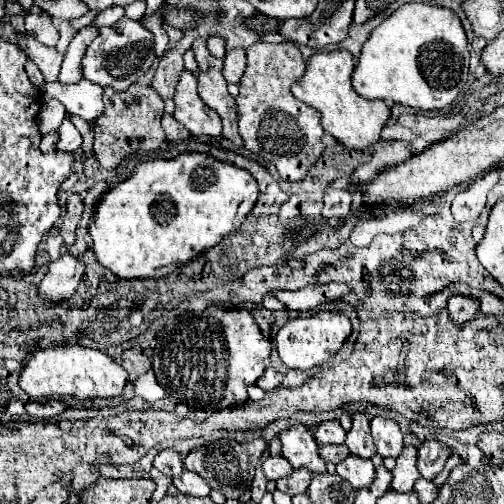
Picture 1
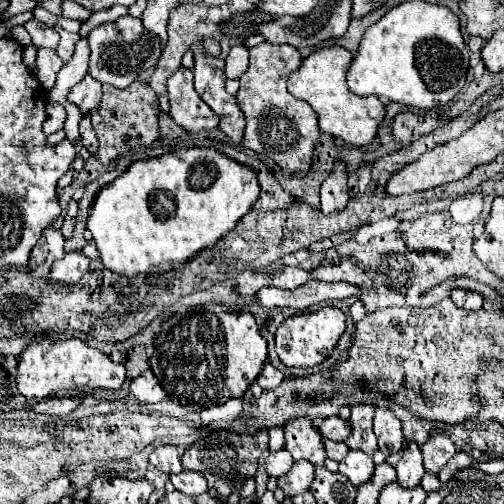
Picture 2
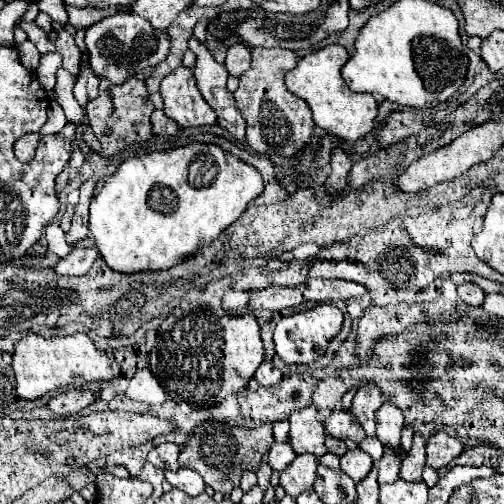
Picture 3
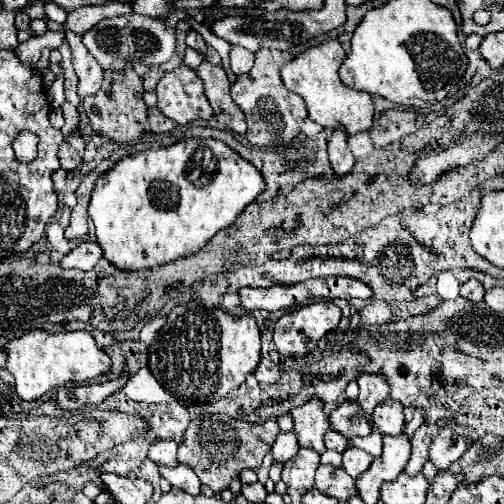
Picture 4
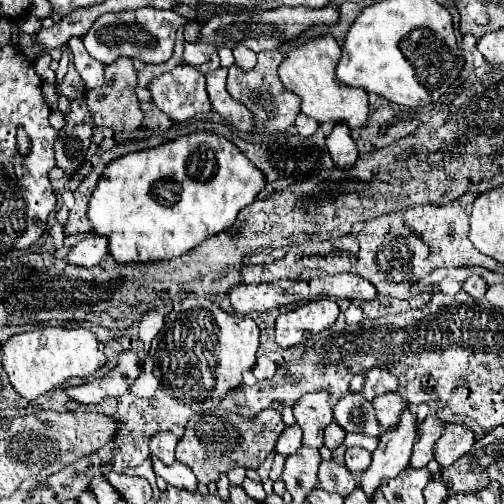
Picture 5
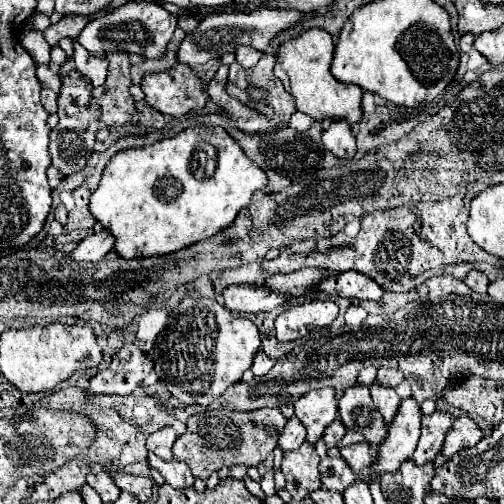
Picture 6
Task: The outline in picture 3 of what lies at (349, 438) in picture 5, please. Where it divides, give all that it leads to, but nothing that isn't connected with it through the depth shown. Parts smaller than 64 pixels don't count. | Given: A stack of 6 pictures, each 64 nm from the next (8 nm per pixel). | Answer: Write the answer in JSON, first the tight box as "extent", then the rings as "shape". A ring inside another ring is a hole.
{"extent":[360,436,384,462],"shape":[[[374,436],[372,438],[364,438],[364,442],[360,442],[360,450],[368,452],[374,462],[378,462],[382,458],[382,454],[384,454],[384,446]]]}

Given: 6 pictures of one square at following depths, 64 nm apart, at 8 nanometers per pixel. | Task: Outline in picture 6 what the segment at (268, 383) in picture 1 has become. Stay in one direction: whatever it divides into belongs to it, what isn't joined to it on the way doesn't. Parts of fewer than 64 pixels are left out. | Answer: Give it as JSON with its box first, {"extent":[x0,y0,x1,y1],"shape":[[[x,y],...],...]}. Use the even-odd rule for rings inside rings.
{"extent":[252,350,274,376],"shape":[[[262,350],[254,356],[254,362],[252,362],[252,372],[254,372],[254,376],[264,376],[266,372],[270,372],[270,368],[274,366],[274,360],[272,358],[268,358]]]}

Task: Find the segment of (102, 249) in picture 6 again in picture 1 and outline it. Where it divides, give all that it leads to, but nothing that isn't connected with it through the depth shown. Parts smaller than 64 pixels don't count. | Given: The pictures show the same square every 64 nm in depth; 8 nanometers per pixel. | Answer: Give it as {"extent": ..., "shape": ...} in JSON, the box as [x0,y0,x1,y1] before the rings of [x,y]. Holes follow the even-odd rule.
{"extent":[38,254,84,302],"shape":[[[64,254],[60,260],[50,262],[50,270],[38,284],[40,296],[52,302],[62,302],[72,296],[84,278],[84,262],[72,254]]]}

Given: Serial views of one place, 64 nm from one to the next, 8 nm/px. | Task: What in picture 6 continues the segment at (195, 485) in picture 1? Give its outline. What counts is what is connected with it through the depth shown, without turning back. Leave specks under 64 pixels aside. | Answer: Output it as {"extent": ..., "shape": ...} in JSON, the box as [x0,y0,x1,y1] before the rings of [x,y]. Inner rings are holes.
{"extent":[148,454,194,488],"shape":[[[148,454],[148,464],[154,466],[162,476],[164,480],[174,486],[174,488],[188,488],[194,484],[194,476],[190,472],[190,468],[182,462],[182,460],[160,460],[156,454]]]}

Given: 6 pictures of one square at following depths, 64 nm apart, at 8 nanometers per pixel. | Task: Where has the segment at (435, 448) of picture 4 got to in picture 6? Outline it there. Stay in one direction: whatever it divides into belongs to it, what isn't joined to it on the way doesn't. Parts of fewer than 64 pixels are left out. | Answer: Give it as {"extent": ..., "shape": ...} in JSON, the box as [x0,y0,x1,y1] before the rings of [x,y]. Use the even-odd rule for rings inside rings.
{"extent":[442,416,484,458],"shape":[[[460,416],[454,420],[452,430],[446,434],[446,442],[442,452],[450,458],[454,452],[460,452],[462,448],[476,446],[484,438],[484,430],[470,418],[470,416]]]}

